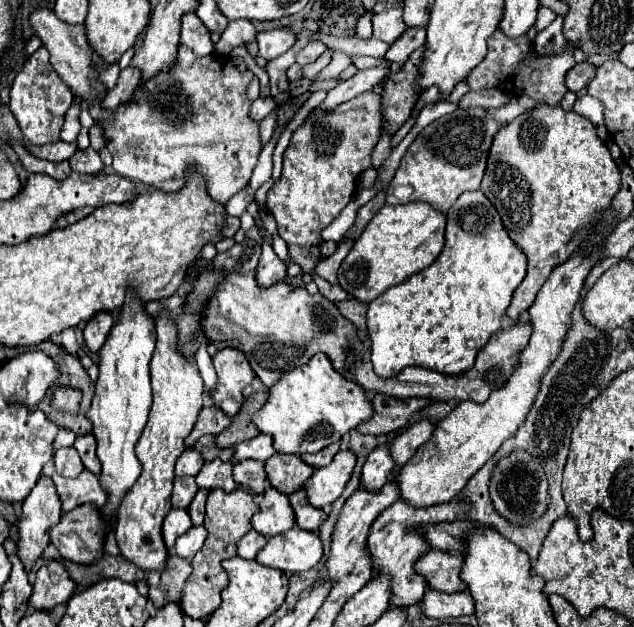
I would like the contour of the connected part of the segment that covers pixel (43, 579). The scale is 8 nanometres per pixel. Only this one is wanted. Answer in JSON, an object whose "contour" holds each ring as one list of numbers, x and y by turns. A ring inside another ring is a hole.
{"contour":[[50,559,36,571,36,583,30,597,34,609,54,609,74,595,76,583,70,579,68,569,58,559]]}

